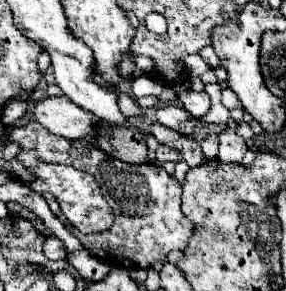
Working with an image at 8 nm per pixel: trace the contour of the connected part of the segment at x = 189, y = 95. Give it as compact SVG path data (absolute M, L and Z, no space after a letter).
M188 90L188 92L182 92L178 98L194 118L202 118L210 110L210 98L206 92Z

